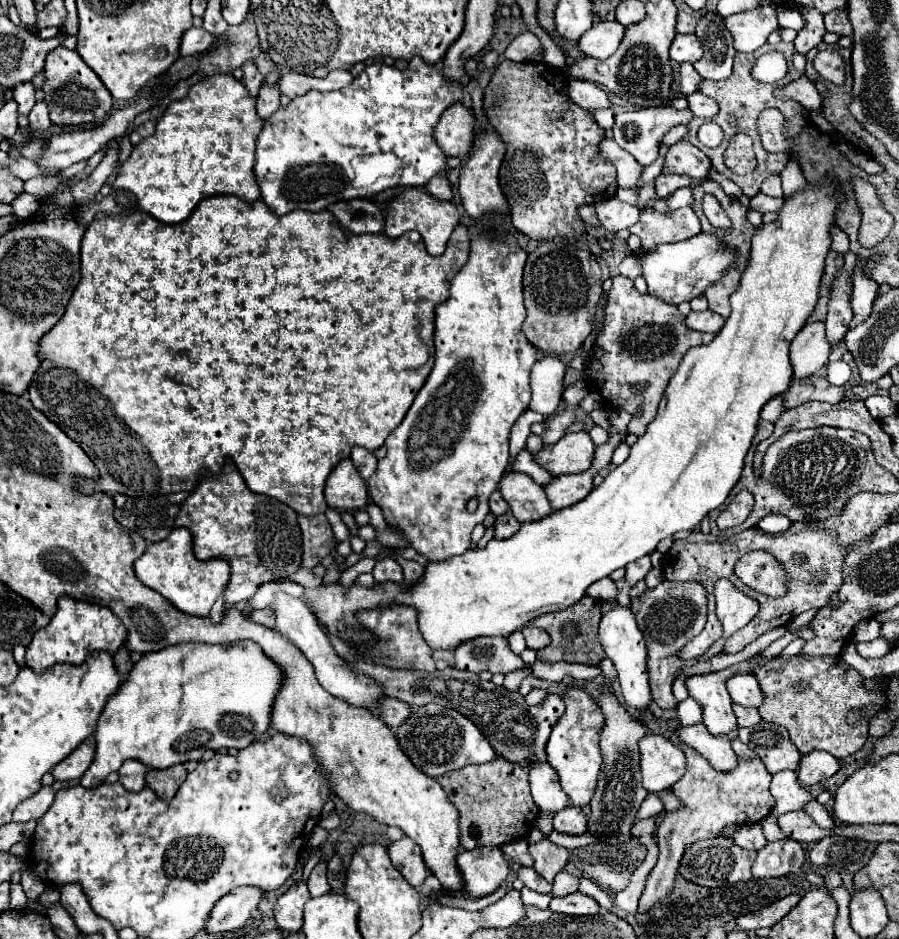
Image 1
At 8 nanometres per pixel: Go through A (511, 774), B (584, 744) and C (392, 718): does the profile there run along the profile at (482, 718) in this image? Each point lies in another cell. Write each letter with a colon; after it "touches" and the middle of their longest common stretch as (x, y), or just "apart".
A: touches (512, 761)
B: touches (553, 727)
C: touches (398, 699)

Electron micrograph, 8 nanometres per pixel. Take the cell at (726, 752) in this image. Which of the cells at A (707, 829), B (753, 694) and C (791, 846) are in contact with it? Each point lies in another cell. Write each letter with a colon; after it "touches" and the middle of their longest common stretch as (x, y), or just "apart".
A: touches (705, 757)
B: apart
C: apart

